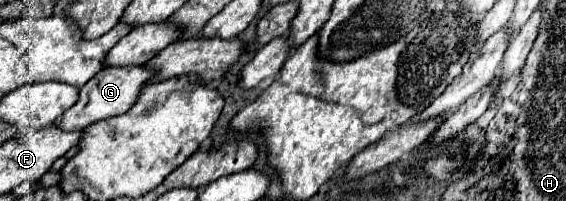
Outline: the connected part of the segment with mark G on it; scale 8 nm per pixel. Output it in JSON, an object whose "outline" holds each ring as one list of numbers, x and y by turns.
{"outline":[[117,66,117,68,103,68,95,78,91,78,79,92,79,102,67,110,67,114,61,116,59,126,63,130,85,130,97,120,111,118,125,114,135,100,139,98,145,84,157,74,157,70,151,70,147,66]]}

